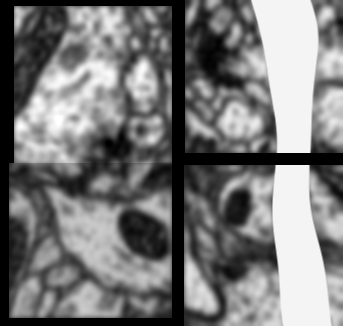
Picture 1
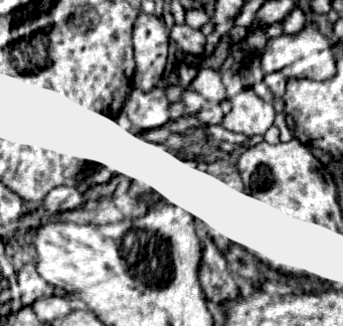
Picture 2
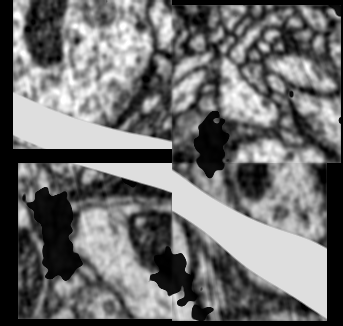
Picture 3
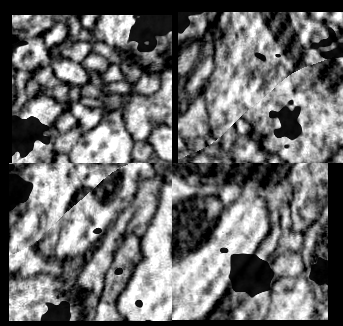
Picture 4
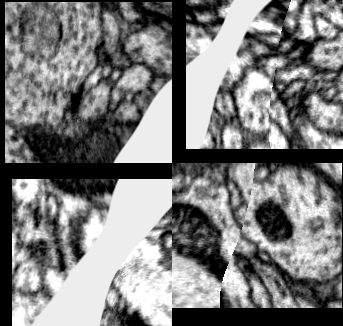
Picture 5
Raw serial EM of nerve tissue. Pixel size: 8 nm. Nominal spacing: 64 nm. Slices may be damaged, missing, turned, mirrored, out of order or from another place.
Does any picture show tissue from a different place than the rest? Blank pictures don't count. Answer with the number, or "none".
none

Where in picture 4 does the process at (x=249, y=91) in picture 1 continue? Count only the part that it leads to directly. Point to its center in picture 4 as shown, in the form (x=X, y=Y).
(x=67, y=120)

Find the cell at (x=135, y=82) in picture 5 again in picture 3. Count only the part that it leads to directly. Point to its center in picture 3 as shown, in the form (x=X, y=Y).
(x=182, y=95)

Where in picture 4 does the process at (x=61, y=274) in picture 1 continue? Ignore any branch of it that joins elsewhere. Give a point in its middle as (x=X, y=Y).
(x=288, y=265)

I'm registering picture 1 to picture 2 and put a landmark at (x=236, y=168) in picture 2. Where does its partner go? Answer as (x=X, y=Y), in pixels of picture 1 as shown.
(x=210, y=200)

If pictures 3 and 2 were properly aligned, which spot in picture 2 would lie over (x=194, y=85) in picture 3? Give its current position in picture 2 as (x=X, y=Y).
(x=195, y=92)

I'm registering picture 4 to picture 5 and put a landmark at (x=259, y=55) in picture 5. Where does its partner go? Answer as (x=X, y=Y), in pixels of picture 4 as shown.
(x=106, y=102)

